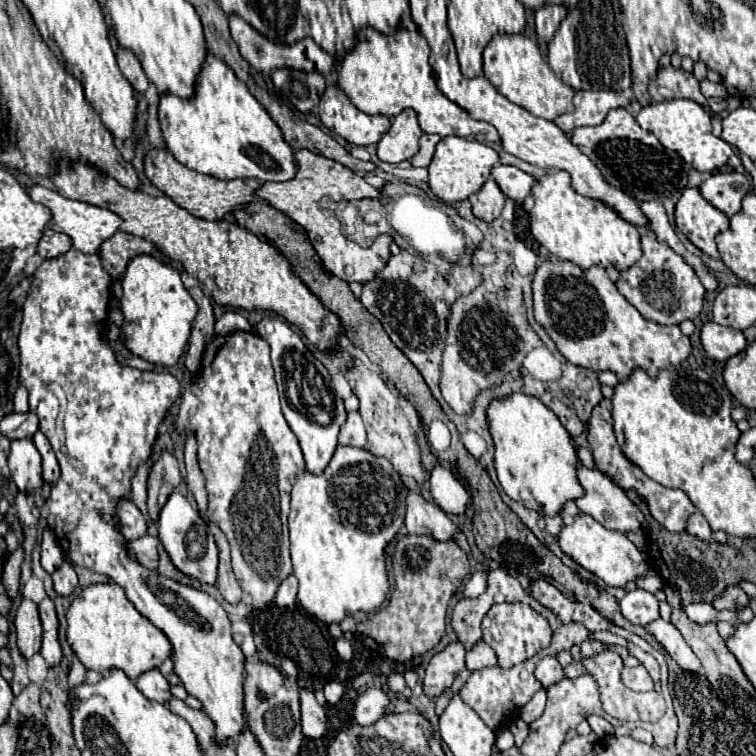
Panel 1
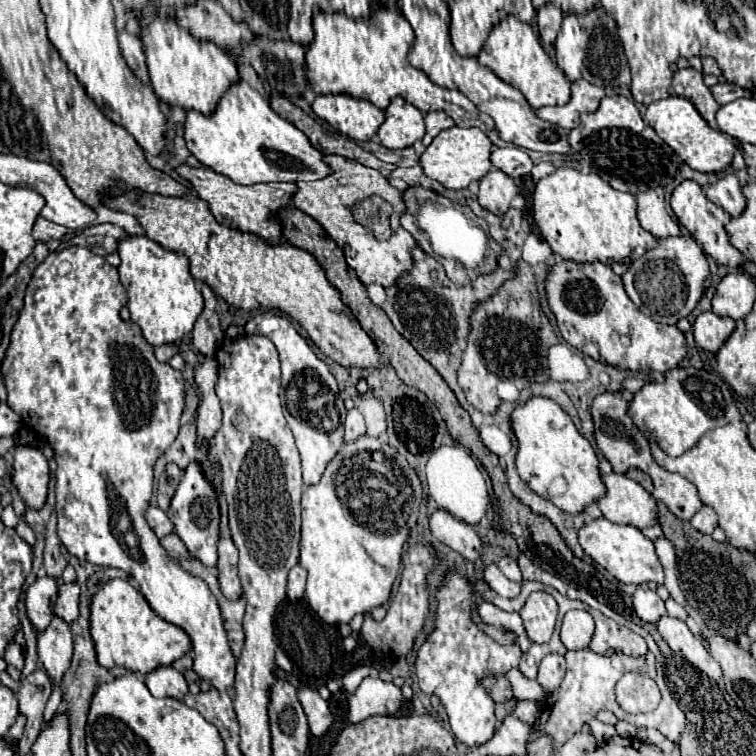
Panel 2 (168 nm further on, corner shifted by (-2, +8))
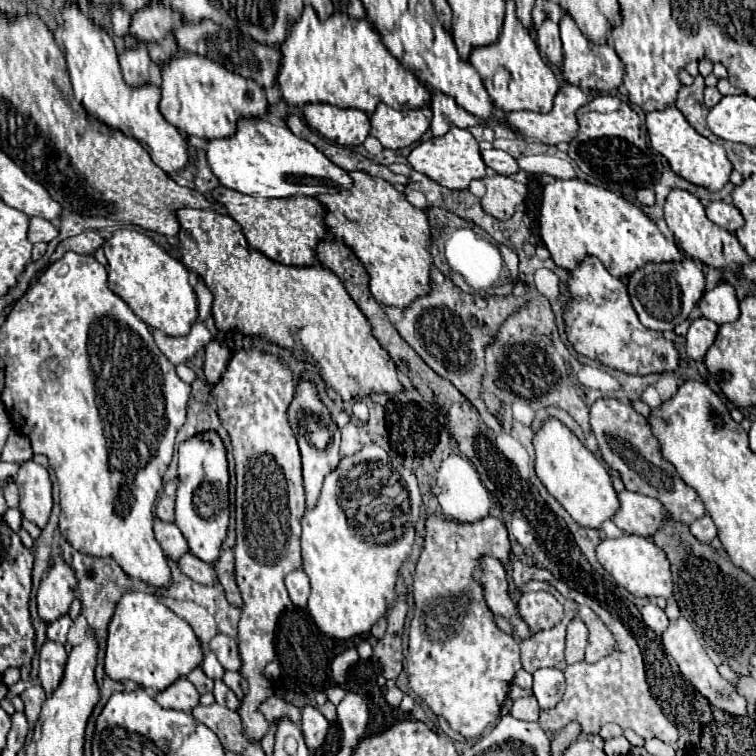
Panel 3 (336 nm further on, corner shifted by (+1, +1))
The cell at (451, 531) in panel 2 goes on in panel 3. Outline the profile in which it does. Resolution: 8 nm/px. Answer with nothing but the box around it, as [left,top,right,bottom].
[474,555,530,639]

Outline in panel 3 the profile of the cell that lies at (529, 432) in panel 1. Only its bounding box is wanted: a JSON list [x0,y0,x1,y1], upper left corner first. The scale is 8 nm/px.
[532,419,620,529]

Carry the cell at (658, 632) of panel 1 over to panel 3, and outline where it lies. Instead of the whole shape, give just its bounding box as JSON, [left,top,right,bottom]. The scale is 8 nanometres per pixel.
[662,617,746,715]

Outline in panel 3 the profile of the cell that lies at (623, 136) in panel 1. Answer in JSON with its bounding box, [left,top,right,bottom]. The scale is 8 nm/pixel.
[568,95,666,195]

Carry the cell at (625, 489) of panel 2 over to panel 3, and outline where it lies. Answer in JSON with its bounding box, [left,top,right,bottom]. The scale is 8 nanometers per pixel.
[612,489,666,537]

